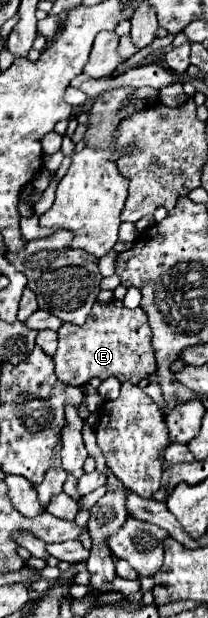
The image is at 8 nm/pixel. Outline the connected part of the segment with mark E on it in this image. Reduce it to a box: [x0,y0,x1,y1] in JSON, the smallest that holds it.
[53,301,157,385]

